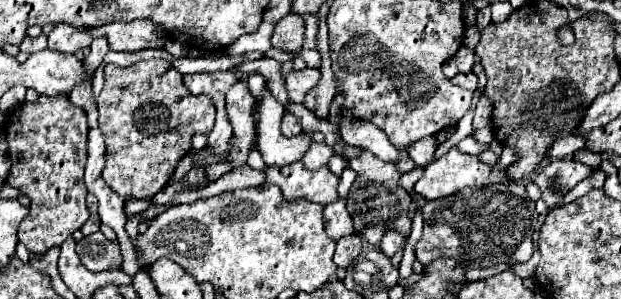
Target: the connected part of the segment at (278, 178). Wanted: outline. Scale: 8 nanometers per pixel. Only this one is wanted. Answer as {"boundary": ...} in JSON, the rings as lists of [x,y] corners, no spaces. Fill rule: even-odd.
{"boundary":[[[294,162],[288,166],[268,166],[266,182],[276,184],[288,202],[306,198],[324,206],[338,198],[338,176],[334,176],[328,166],[316,172],[306,170],[302,162]]]}

